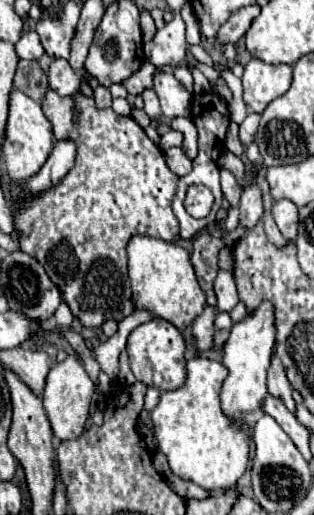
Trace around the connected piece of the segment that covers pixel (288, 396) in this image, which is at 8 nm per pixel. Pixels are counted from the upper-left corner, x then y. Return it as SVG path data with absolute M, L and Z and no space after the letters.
M276 355L272 357L272 365L268 369L268 391L274 393L274 397L282 399L282 403L288 407L288 411L296 413L296 403L292 399L292 385L288 383L286 371Z

